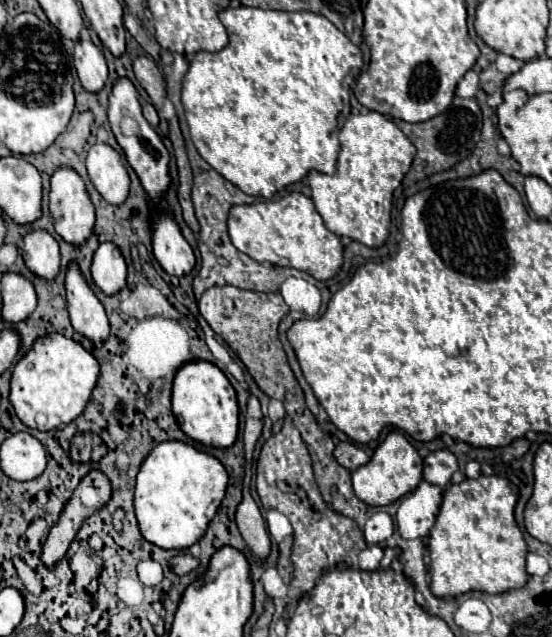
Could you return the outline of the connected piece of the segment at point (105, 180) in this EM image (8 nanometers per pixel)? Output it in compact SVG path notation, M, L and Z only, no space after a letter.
M107 143L93 145L87 155L87 173L95 189L111 205L121 205L129 193L129 173L121 155Z

